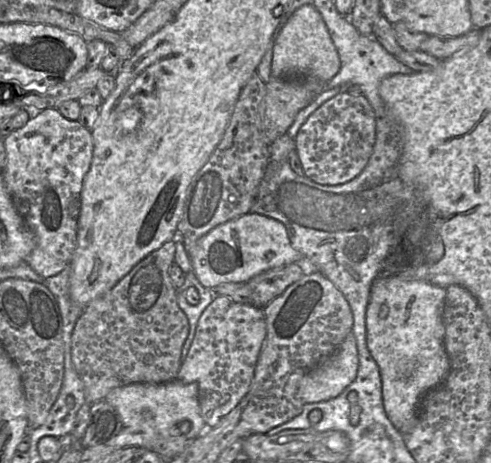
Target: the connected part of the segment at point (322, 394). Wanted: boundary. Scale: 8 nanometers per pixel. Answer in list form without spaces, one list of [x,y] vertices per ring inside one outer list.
[[[350,332],[335,352],[305,373],[298,397],[304,404],[334,398],[355,379],[357,370],[356,338]]]

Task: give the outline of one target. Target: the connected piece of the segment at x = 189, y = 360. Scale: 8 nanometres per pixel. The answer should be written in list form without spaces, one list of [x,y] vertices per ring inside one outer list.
[[[218,296],[201,315],[176,380],[197,383],[200,412],[207,429],[216,427],[249,391],[265,336],[265,314],[256,306]]]

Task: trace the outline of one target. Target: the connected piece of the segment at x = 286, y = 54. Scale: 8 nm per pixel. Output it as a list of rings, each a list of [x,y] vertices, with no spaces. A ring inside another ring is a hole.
[[[312,4],[299,7],[288,18],[274,41],[272,78],[313,76],[322,82],[328,82],[336,75],[340,66],[339,54],[320,12]]]

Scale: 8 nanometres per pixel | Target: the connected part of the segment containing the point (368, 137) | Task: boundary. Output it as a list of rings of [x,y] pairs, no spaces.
[[[341,92],[326,100],[309,116],[294,138],[303,175],[321,185],[339,185],[356,177],[372,155],[375,124],[374,110],[362,94]]]

